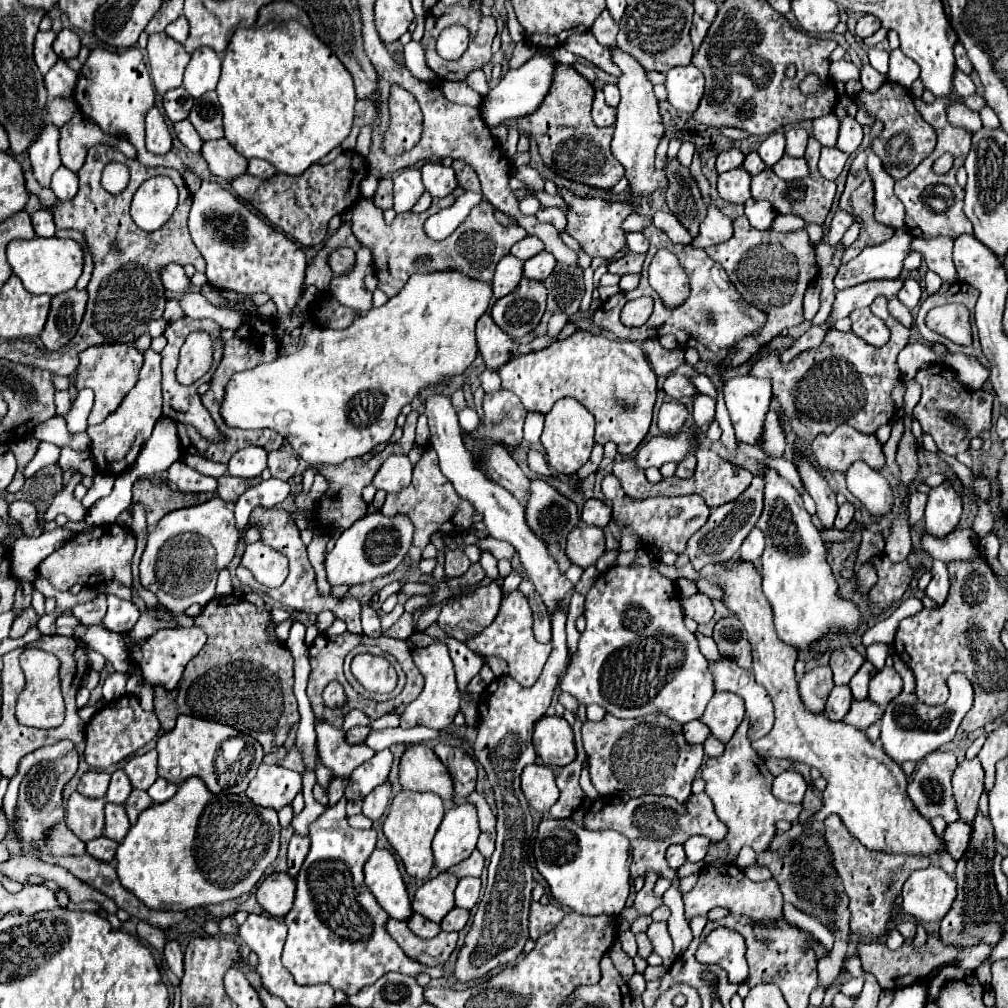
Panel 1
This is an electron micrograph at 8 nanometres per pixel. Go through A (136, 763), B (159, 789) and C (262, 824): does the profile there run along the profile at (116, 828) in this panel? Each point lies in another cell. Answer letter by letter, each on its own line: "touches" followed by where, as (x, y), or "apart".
A: apart
B: apart
C: touches (125, 835)

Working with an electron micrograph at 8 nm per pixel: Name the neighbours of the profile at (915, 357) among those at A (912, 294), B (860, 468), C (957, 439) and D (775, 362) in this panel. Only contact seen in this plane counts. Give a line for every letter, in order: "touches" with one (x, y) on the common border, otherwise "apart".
A: apart
B: apart
C: touches (924, 367)
D: touches (896, 360)

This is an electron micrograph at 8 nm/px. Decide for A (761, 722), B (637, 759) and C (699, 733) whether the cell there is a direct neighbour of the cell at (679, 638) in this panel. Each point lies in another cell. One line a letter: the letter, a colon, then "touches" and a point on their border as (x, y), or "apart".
A: touches (712, 675)
B: touches (644, 716)
C: touches (689, 721)

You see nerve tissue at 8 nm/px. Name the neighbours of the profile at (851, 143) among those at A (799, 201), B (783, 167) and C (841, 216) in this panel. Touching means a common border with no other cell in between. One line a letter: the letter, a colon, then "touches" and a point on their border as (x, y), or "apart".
A: apart
B: apart
C: apart

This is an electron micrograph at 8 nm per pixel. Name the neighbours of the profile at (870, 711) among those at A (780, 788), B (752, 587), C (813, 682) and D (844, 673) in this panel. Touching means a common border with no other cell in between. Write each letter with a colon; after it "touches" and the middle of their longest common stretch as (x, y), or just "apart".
A: apart
B: touches (853, 726)
C: apart
D: apart

